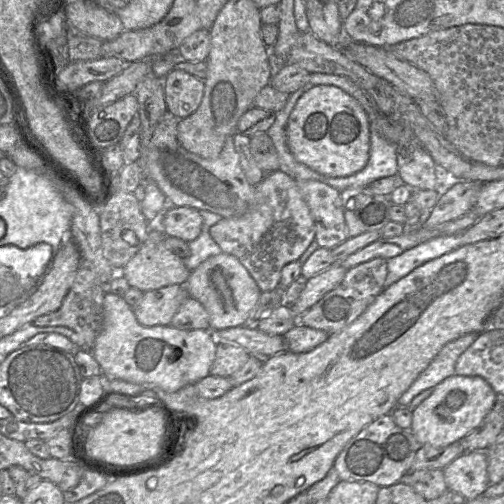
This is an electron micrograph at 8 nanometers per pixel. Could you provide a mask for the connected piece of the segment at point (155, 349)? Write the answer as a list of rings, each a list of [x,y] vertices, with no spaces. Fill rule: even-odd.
[[[107,292],[103,300],[102,329],[95,340],[92,355],[106,378],[121,379],[142,385],[154,385],[171,393],[188,384],[195,384],[210,375],[217,349],[215,332],[211,328],[182,330],[170,325],[145,327],[137,321],[133,308],[126,303],[123,297]]]

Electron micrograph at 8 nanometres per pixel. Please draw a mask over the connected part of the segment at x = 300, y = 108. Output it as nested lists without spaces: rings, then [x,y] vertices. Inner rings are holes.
[[[334,85],[310,86],[291,112],[286,132],[294,158],[320,174],[349,176],[362,170],[368,163],[371,135],[369,117],[354,97]]]

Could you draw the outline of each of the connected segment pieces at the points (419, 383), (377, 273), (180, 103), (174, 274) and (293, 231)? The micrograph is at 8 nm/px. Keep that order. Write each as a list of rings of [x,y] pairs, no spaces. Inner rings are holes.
[[[468,333],[444,345],[428,367],[402,394],[398,403],[407,407],[419,393],[433,389],[443,380],[455,374],[458,357],[476,340],[478,335],[479,333]]]
[[[373,258],[349,268],[339,285],[326,293],[312,307],[297,317],[298,323],[325,331],[329,335],[341,331],[356,320],[384,290],[387,273],[387,260],[384,258]]]
[[[171,70],[164,78],[168,111],[179,118],[189,116],[199,107],[204,89],[204,80],[182,70]]]
[[[152,225],[146,240],[124,265],[123,275],[130,287],[142,292],[168,285],[185,285],[190,270],[178,255],[165,245],[166,234],[159,225]]]
[[[278,169],[269,173],[255,186],[254,204],[246,213],[236,218],[222,218],[210,227],[210,235],[224,253],[234,255],[249,271],[261,292],[266,292],[279,287],[283,267],[298,260],[315,239],[315,226],[296,180]]]

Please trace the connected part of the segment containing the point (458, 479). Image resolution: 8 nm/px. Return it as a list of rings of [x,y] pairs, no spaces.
[[[481,451],[464,452],[442,470],[448,490],[457,492],[466,500],[482,496],[490,484],[487,475],[487,455]]]

